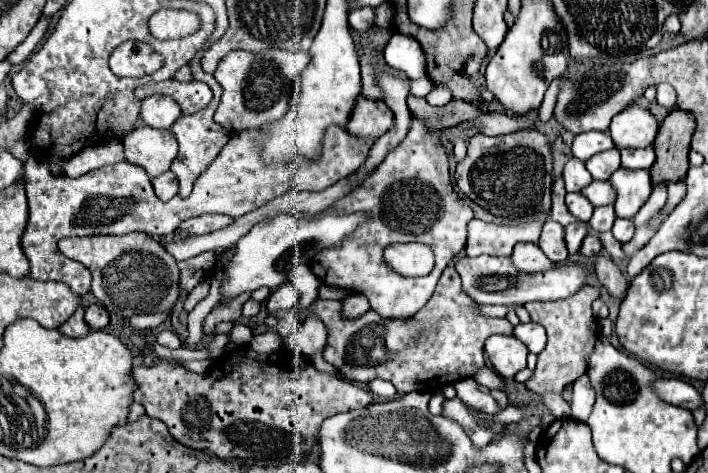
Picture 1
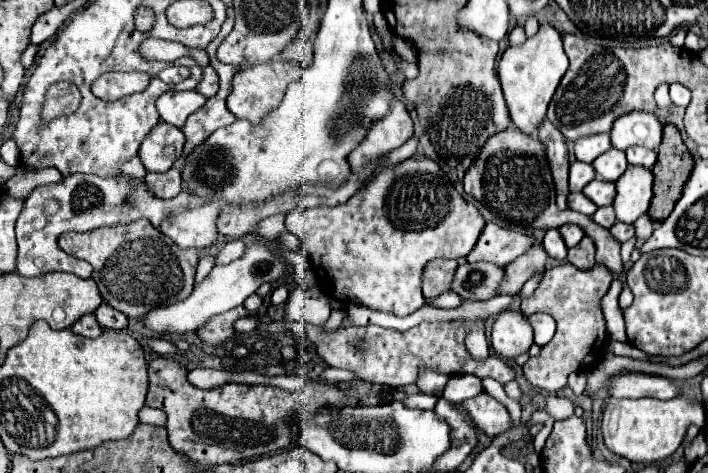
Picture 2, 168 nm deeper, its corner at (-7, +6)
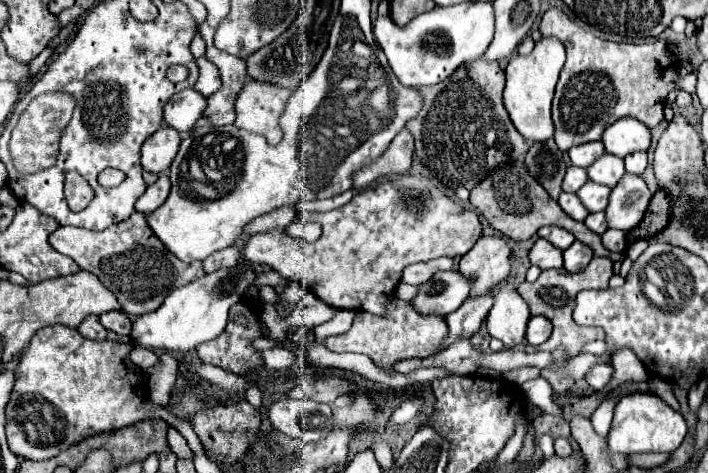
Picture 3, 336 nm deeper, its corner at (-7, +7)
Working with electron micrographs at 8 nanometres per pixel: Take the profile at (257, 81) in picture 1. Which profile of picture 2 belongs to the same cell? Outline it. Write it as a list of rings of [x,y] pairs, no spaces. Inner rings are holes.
[[[271,60],[267,64],[259,66],[245,66],[237,76],[233,78],[233,92],[227,98],[227,108],[237,116],[243,118],[251,124],[259,124],[273,108],[277,108],[285,96],[285,90],[291,82],[301,78],[303,68],[299,64],[291,62],[281,62],[281,60]]]

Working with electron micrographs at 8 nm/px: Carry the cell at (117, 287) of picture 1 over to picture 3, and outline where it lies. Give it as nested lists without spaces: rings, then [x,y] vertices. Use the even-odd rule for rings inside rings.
[[[139,211],[99,233],[77,227],[59,227],[49,237],[49,243],[55,251],[71,257],[79,267],[83,267],[83,271],[97,275],[97,279],[115,293],[121,309],[127,315],[155,311],[171,289],[183,287],[203,276],[202,262],[183,263],[181,259],[175,259],[175,255],[171,255],[171,251],[167,251],[167,247],[163,247],[159,237],[151,231],[151,227],[147,227],[147,219]]]

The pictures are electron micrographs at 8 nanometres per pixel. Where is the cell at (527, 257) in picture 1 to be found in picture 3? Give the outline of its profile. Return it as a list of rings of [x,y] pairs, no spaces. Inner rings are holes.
[[[485,293],[481,297],[469,297],[457,311],[447,315],[445,321],[449,325],[449,337],[443,349],[461,337],[471,337],[473,333],[477,333],[481,321],[487,317],[491,307],[493,307],[493,295]]]

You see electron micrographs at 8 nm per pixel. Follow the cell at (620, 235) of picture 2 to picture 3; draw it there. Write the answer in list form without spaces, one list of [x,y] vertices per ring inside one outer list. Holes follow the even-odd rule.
[[[607,229],[603,235],[603,245],[613,253],[613,257],[623,255],[623,251],[627,249],[627,233],[619,231],[619,229]]]

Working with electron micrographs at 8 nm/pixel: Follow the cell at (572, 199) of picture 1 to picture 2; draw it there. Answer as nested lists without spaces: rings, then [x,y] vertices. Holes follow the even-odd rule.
[[[581,192],[569,194],[569,198],[567,198],[567,208],[569,208],[569,210],[575,210],[575,212],[581,212],[581,214],[585,214],[585,216],[591,216],[591,214],[597,210],[597,206],[595,206],[587,196],[583,196]]]

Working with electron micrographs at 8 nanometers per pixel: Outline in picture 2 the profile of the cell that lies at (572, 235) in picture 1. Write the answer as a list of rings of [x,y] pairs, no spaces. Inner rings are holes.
[[[563,224],[563,226],[559,226],[559,234],[561,234],[563,242],[567,244],[567,248],[573,248],[585,236],[583,230],[579,226],[575,226],[575,224]]]

